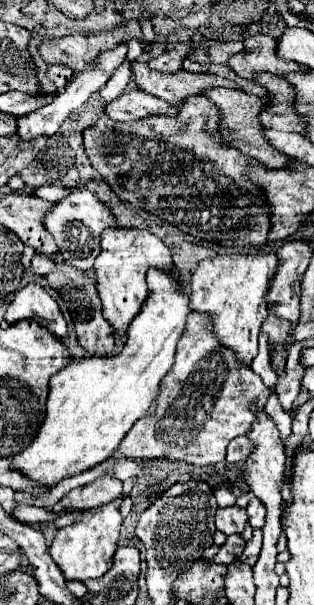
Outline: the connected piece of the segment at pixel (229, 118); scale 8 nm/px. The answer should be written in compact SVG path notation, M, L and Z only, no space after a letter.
M211 89L211 93L207 93L207 99L215 101L215 105L219 105L221 113L223 113L223 139L227 141L227 145L235 145L241 153L247 153L255 159L259 159L263 165L267 165L269 169L285 169L289 165L289 161L293 161L291 157L279 153L277 149L273 149L267 141L267 137L263 135L263 125L261 125L261 111L269 105L267 99L255 97L255 95L247 95L243 91L237 89Z

